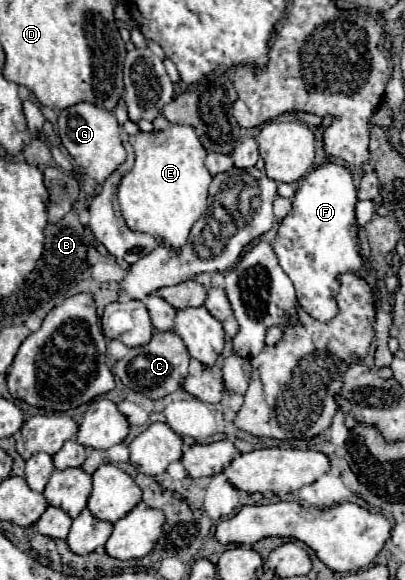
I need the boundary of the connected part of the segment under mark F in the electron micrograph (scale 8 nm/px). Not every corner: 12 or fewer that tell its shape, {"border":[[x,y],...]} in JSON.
{"border":[[350,170],[300,180],[274,252],[300,306],[338,314],[336,276],[358,274]]}

